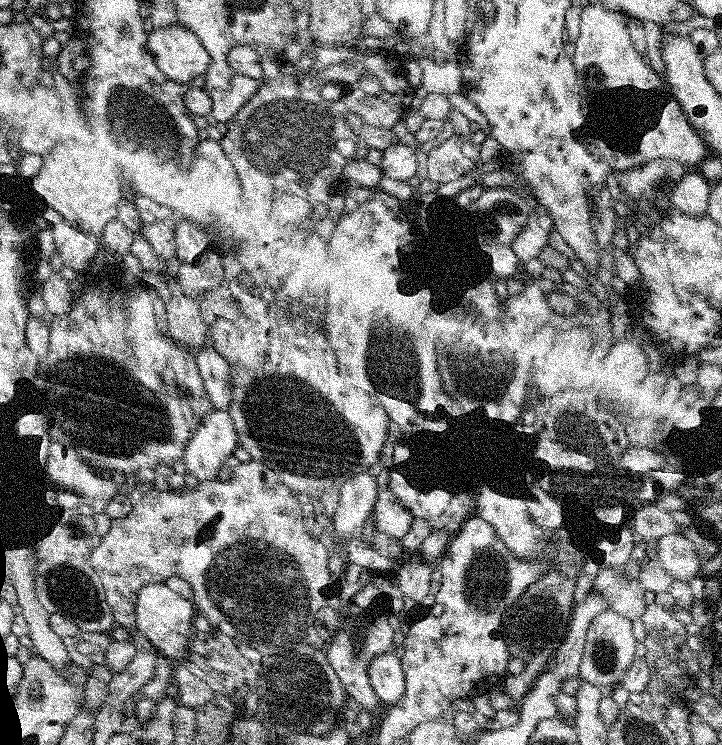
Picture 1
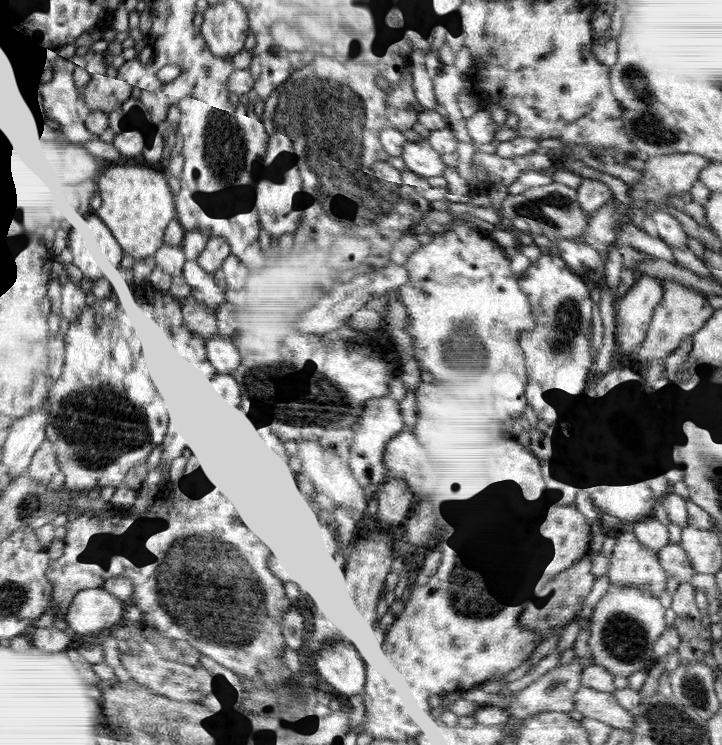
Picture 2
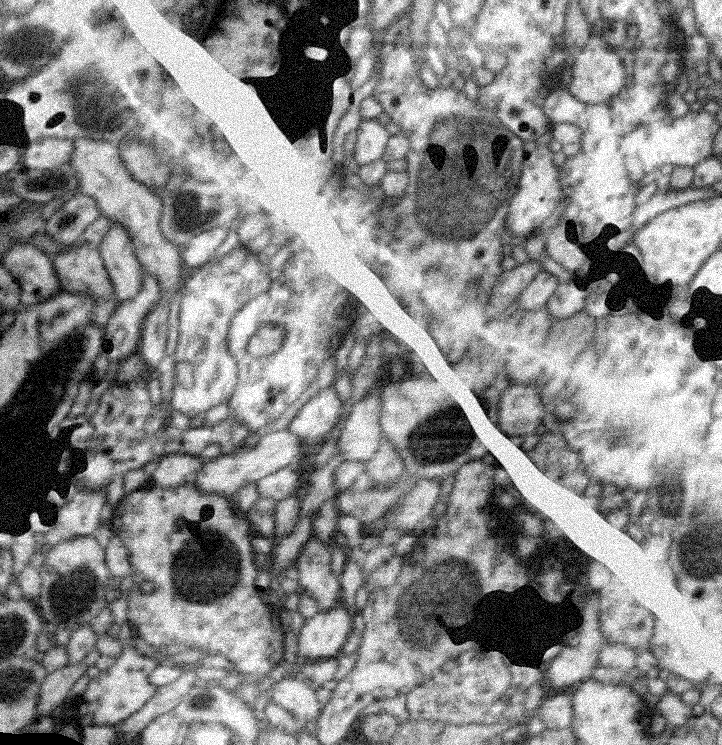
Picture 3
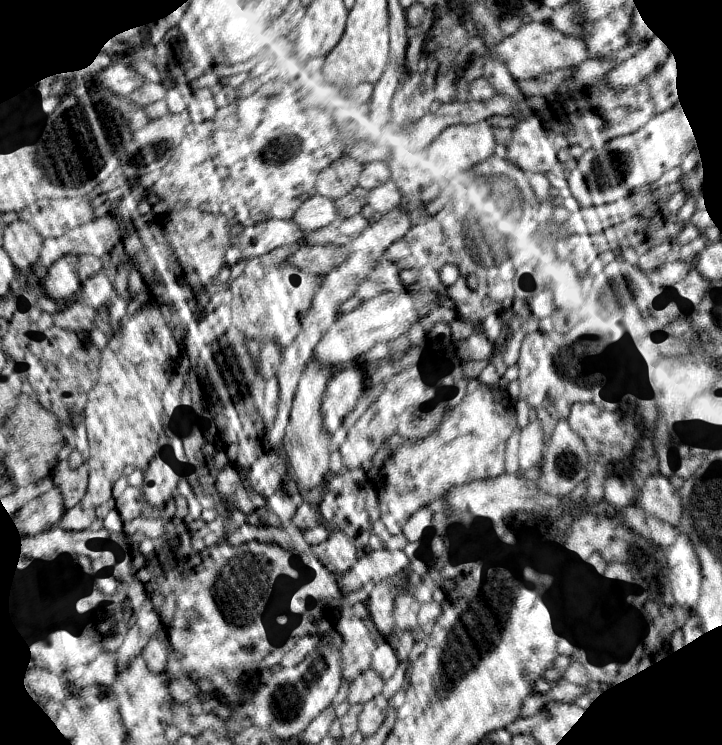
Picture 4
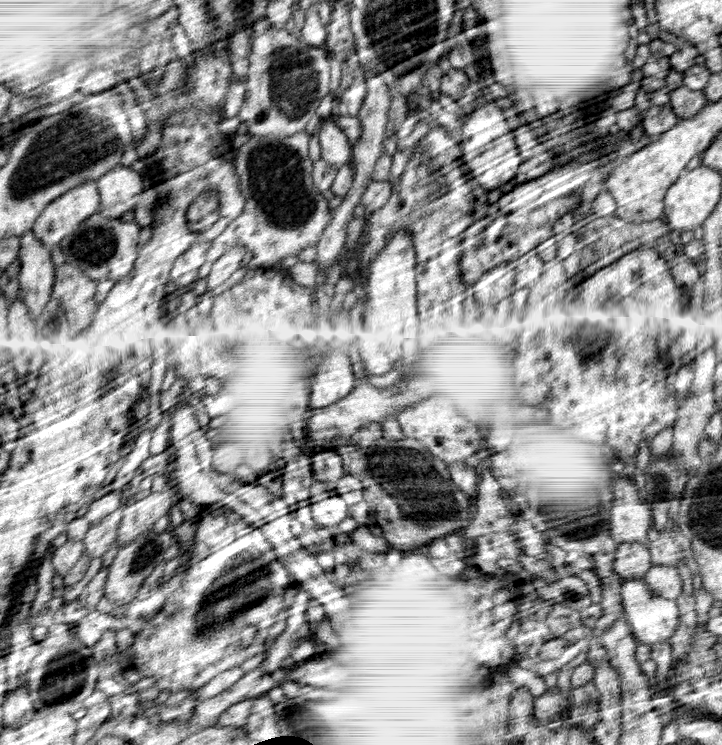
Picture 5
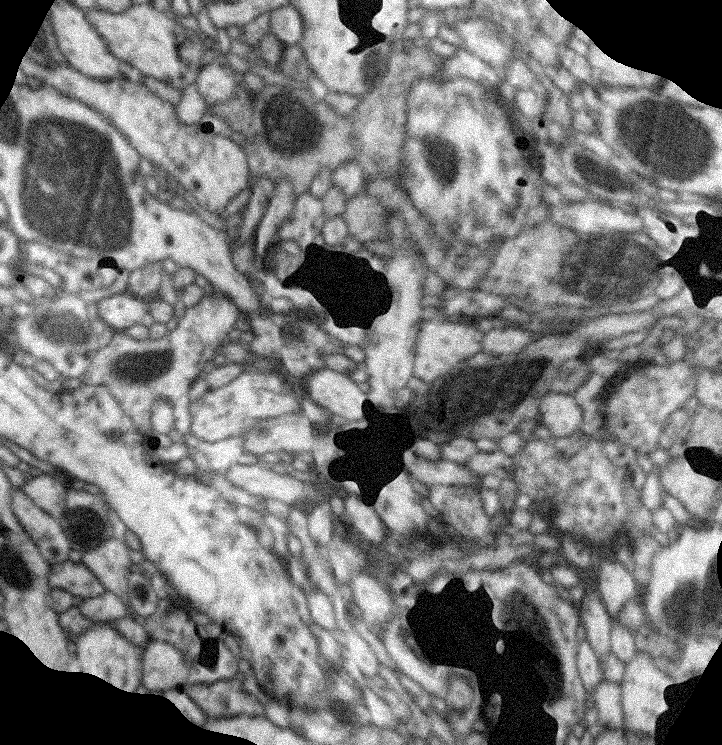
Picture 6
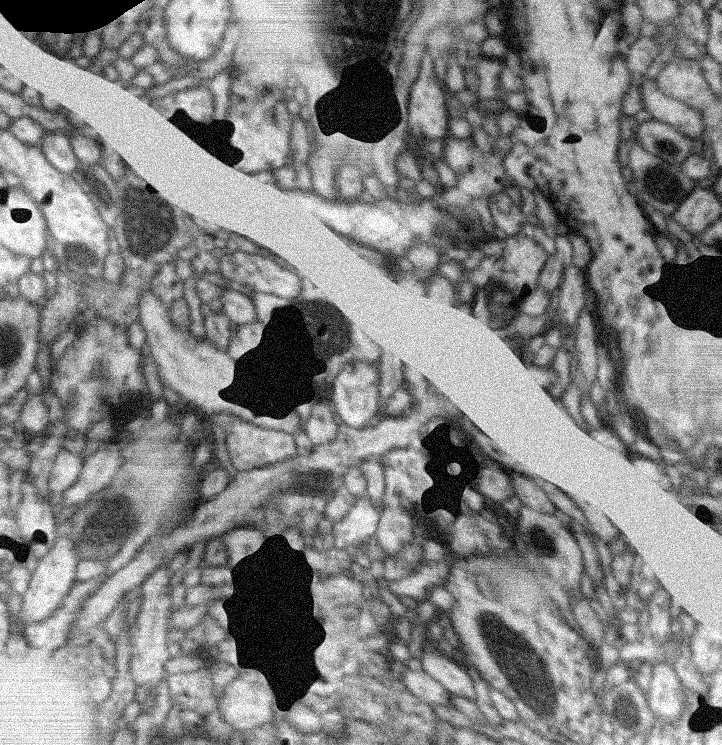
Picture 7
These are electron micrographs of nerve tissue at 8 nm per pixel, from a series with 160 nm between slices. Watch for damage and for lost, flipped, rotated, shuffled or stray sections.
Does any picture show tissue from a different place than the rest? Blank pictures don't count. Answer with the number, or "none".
none

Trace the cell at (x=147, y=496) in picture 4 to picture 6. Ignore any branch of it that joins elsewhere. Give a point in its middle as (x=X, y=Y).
(x=557, y=411)

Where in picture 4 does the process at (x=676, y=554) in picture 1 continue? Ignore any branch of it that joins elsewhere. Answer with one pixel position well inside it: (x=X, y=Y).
(x=372, y=715)

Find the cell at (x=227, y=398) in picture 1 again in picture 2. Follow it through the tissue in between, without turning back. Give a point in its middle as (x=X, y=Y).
(x=223, y=355)

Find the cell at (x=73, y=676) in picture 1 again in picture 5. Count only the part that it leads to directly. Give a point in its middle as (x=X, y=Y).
(x=653, y=619)

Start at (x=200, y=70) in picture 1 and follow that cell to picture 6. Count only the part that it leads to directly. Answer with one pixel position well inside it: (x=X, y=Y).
(x=145, y=38)

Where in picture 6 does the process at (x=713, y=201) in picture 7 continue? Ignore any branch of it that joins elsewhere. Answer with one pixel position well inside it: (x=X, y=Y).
(x=110, y=562)

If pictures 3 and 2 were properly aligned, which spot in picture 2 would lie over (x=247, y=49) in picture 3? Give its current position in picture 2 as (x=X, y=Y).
(x=554, y=79)

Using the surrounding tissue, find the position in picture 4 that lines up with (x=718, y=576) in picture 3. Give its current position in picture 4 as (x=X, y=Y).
(x=44, y=145)

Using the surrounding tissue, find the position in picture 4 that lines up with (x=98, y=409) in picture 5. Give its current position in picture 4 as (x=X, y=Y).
(x=483, y=613)

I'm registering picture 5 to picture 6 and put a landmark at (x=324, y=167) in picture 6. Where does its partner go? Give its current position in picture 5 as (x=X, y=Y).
(x=561, y=217)

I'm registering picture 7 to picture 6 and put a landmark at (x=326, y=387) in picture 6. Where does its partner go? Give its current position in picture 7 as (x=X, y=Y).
(x=355, y=389)

